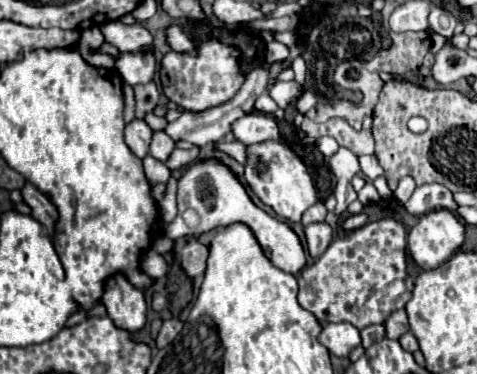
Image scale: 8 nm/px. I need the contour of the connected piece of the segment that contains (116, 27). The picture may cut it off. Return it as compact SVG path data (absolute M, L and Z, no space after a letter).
M112 20L108 24L102 24L100 30L102 30L106 42L116 46L120 52L138 52L138 50L152 48L150 32L144 26L140 26L138 22L128 26L120 20Z

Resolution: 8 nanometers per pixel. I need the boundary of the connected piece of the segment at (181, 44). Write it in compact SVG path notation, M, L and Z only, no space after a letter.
M170 26L170 28L166 30L166 36L168 36L168 44L170 44L172 50L176 50L176 52L190 52L190 54L196 54L192 40L190 40L178 26Z

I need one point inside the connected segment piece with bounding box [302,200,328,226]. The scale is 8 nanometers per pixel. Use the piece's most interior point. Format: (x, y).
(317, 213)

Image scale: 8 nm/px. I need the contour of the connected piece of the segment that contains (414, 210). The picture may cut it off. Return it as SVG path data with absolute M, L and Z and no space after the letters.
M424 184L414 190L410 200L404 204L404 208L410 214L422 216L422 214L438 210L438 208L446 208L450 212L456 212L458 204L456 204L452 192L448 188L444 188L442 184Z

